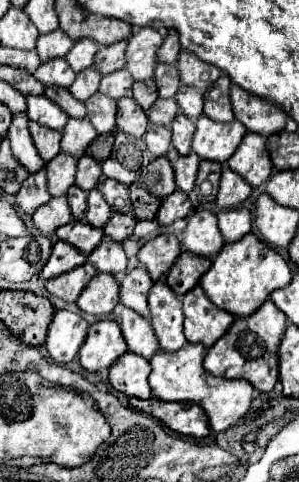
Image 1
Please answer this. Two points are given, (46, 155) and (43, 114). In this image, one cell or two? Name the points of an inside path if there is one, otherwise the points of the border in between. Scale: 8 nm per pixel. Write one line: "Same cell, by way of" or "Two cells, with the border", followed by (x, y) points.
Two cells, with the border (30, 120), (39, 123), (39, 125), (42, 125), (43, 127), (47, 127), (47, 129), (62, 132)

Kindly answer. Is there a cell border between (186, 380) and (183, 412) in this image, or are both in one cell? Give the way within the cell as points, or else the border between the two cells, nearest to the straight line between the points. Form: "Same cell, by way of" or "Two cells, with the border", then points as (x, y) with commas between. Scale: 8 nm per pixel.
Two cells, with the border (152, 396), (161, 401), (196, 403), (207, 414), (211, 431)

